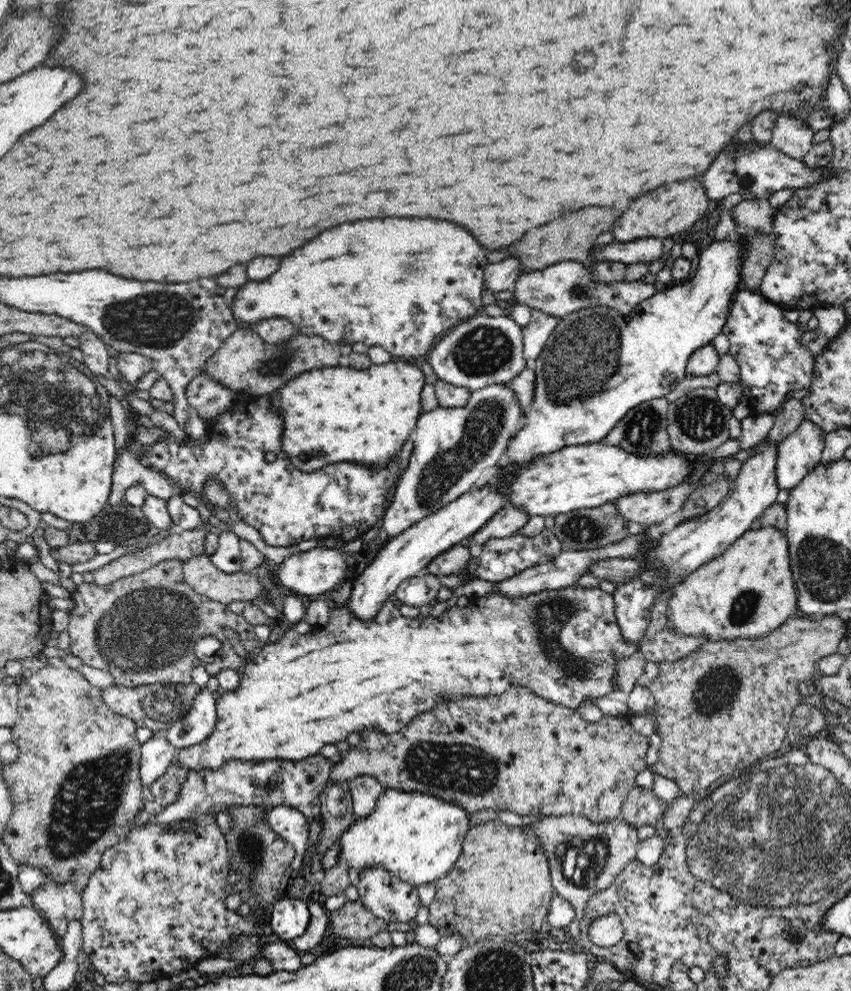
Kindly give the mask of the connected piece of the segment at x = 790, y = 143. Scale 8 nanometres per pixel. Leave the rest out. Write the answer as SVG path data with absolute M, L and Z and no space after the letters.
M780 116L776 120L769 142L780 152L795 159L802 159L812 148L815 133L804 121L794 116Z

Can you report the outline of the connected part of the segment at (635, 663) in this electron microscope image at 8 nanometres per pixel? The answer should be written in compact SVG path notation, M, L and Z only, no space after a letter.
M641 653L632 656L622 657L614 665L614 676L612 676L612 685L614 685L614 694L626 697L635 688L637 678L644 674L644 664L646 658Z

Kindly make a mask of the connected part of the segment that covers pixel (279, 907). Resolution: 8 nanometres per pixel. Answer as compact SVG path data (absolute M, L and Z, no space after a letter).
M280 898L272 904L270 912L273 932L284 942L291 943L308 926L308 905L300 899Z

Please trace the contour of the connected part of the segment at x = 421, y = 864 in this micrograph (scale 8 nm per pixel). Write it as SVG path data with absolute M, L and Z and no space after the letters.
M384 788L372 812L340 834L338 863L343 861L347 870L359 875L381 868L416 888L434 883L448 874L459 857L462 841L471 828L470 815L457 804L430 795Z

